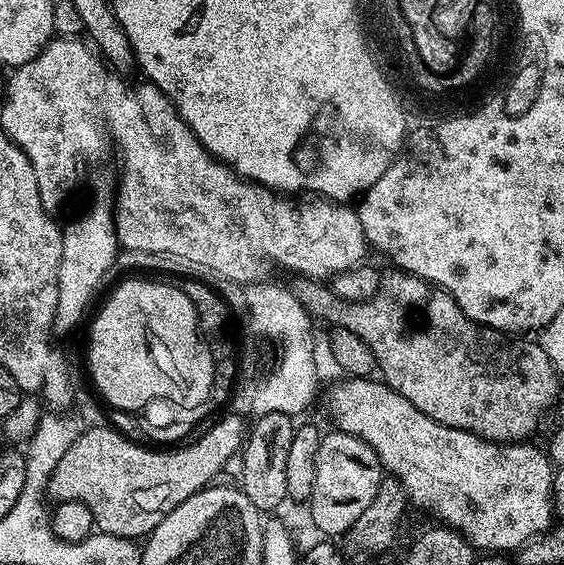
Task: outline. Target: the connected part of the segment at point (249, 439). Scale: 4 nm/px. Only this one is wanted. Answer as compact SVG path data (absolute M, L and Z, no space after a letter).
M266 412L258 415L260 418L255 423L250 423L245 434L245 441L239 462L238 485L245 496L253 502L260 512L275 510L282 502L288 501L287 481L285 480L285 460L289 452L289 444L295 438L296 427L290 414L269 414Z

